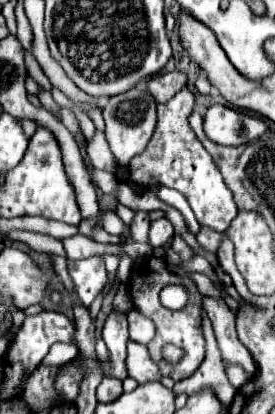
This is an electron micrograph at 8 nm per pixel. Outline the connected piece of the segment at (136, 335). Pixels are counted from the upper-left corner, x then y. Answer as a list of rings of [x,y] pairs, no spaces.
[[[132,308],[128,312],[128,324],[130,324],[130,340],[148,344],[154,338],[154,322],[150,318],[144,318],[142,312]]]

